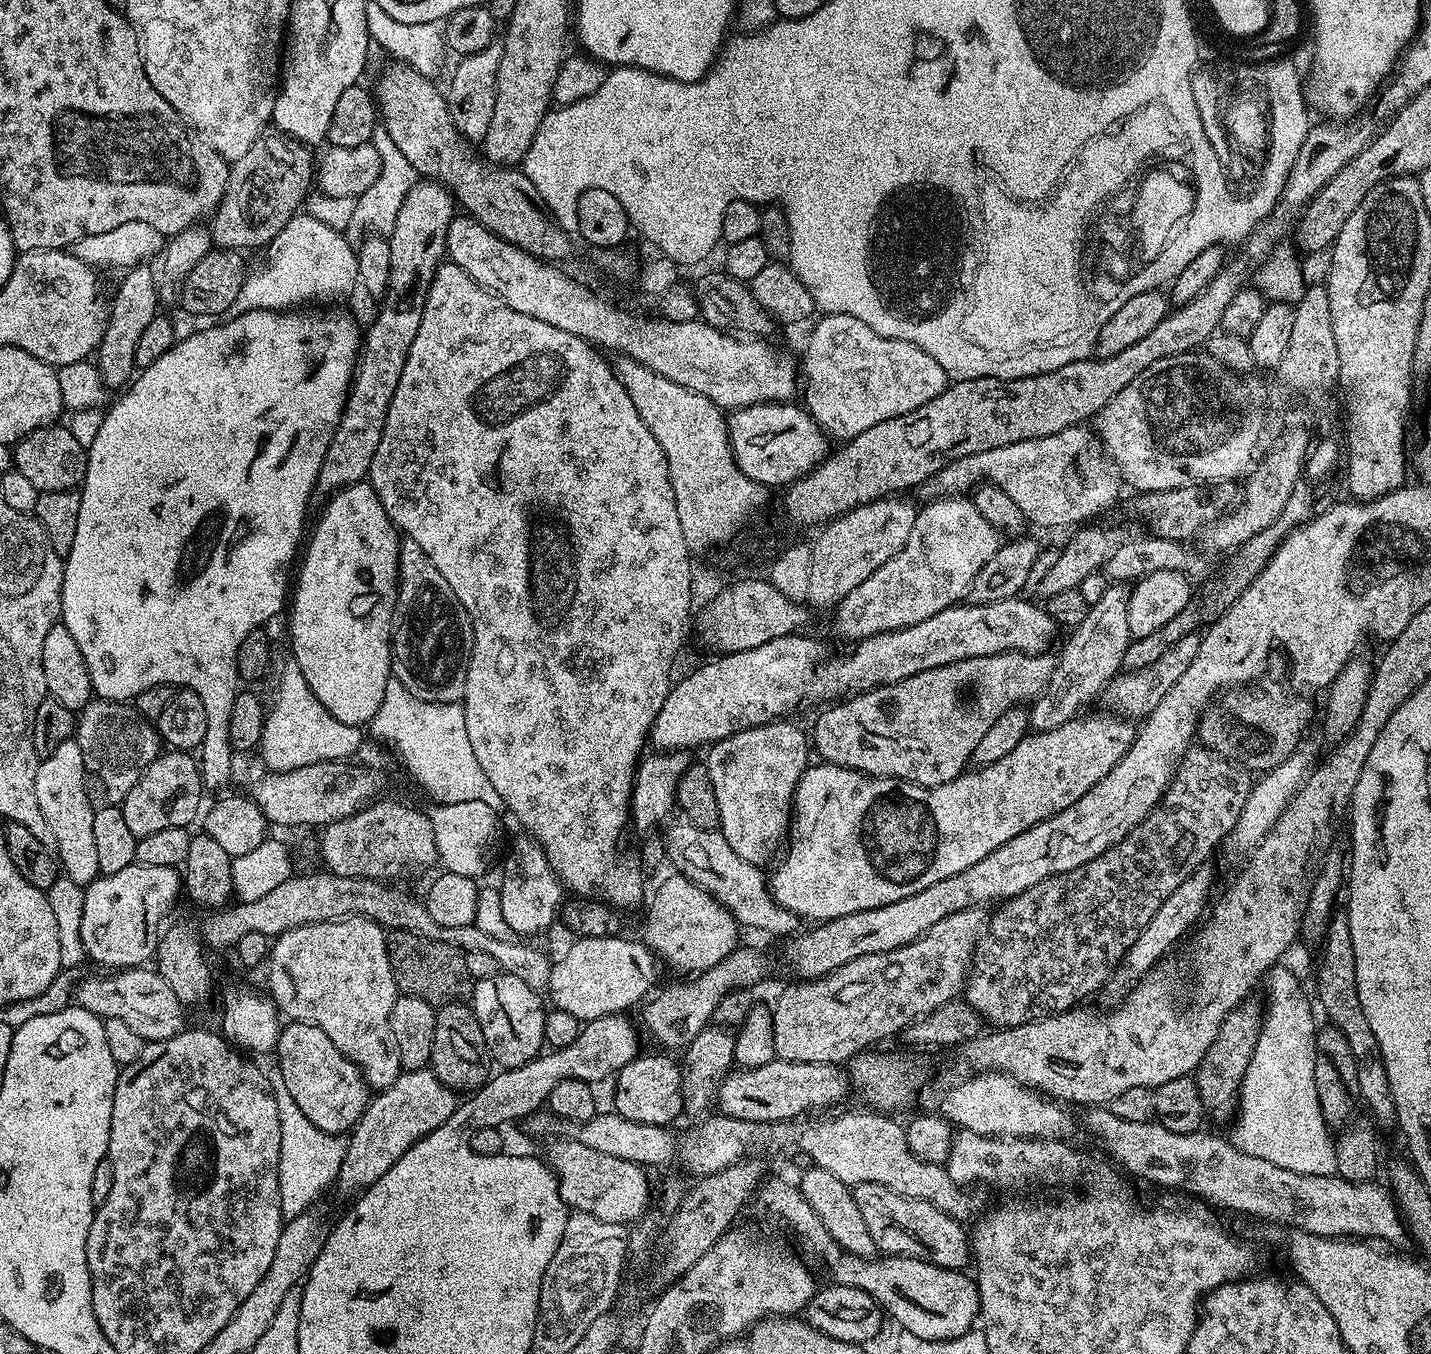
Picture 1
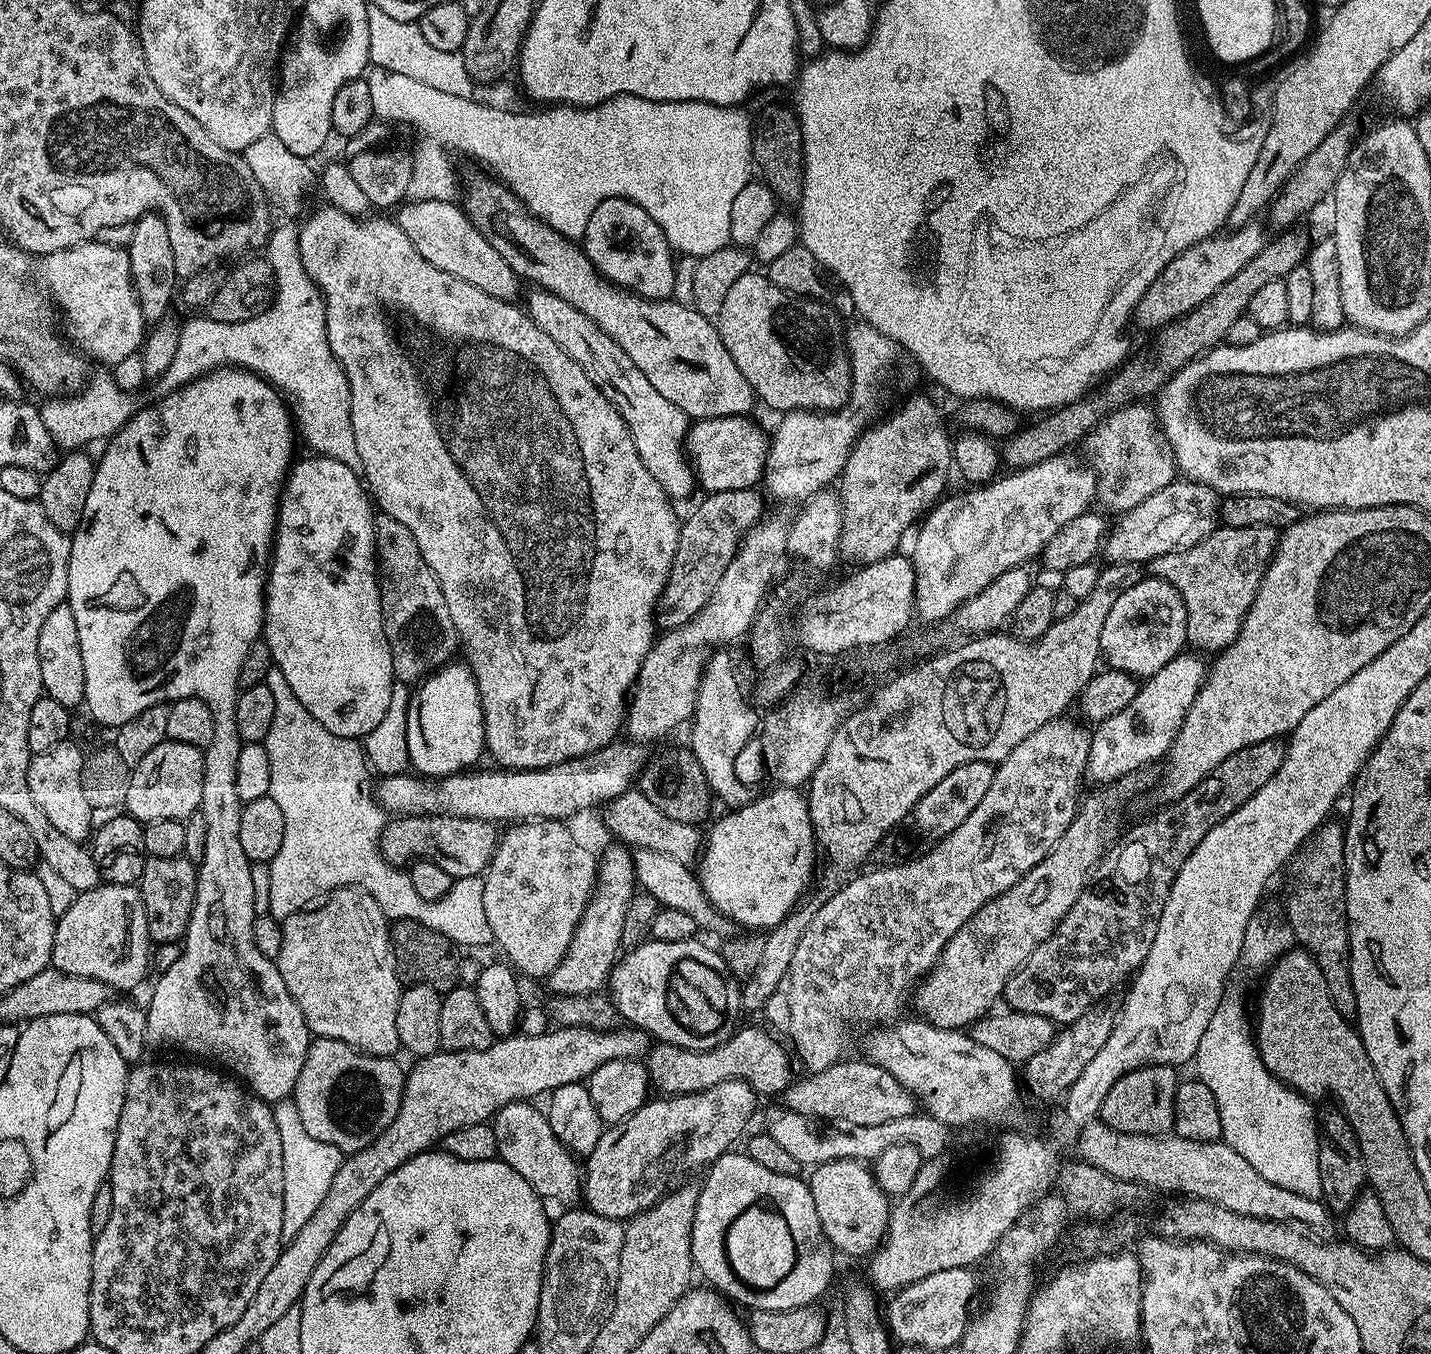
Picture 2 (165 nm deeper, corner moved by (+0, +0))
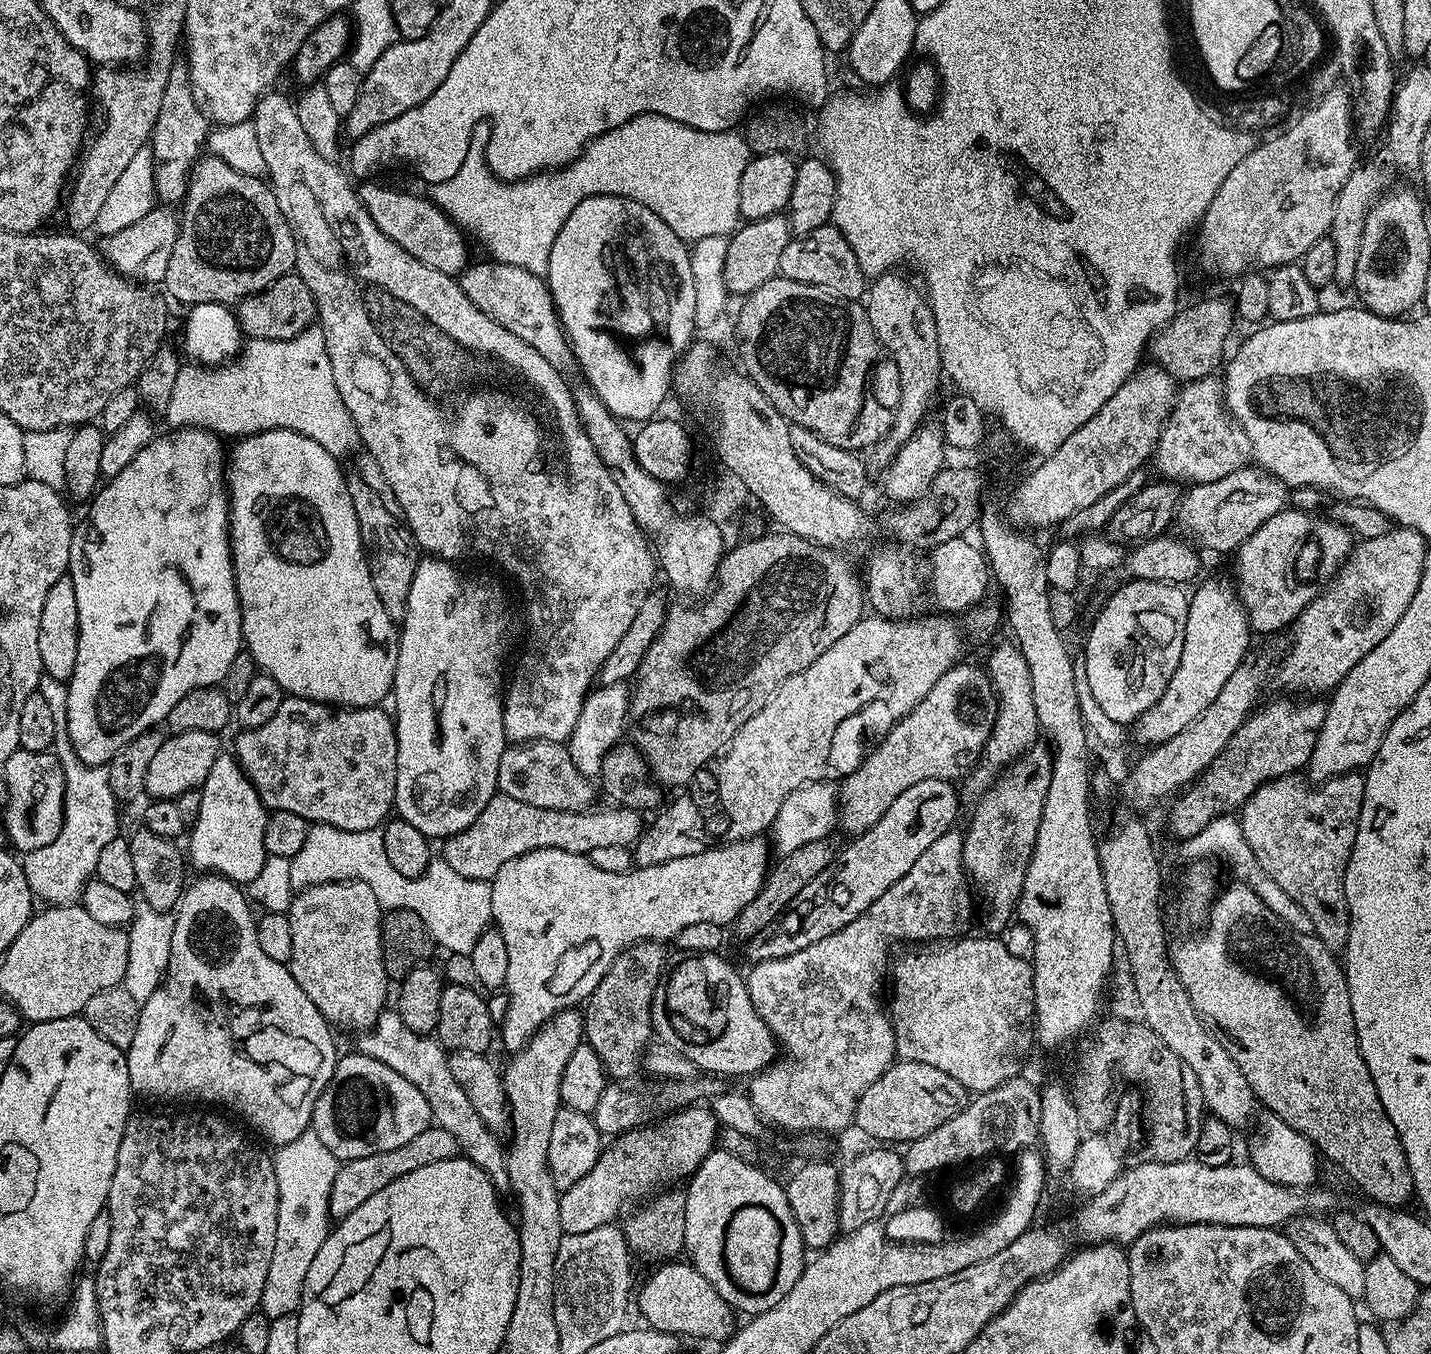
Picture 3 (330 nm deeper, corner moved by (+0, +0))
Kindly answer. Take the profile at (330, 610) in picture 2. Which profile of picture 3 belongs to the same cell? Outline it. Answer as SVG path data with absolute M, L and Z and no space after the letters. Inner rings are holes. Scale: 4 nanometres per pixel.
M285 428L246 436L237 439L233 444L236 445L233 448L231 445L230 459L226 464L228 540L232 544L234 582L242 614L243 647L252 656L257 669L265 676L274 677L278 686L284 689L288 696L301 696L341 708L374 708L383 705L384 701L389 699L398 666L400 634L397 621L390 618L386 606L382 606L382 598L378 598L378 590L374 590L368 559L364 556L362 534L358 530L358 518L354 514L354 502L350 502L348 480L340 469L341 461L322 450L318 442Z

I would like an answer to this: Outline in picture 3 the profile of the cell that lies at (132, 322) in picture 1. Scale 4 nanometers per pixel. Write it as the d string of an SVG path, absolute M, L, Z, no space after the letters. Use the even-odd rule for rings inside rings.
M177 62L170 70L166 94L162 94L162 106L158 109L158 122L152 127L150 141L156 198L161 205L176 206L183 201L188 193L192 166L202 154L209 131L210 117L204 111L201 101L188 82L188 65L184 62Z

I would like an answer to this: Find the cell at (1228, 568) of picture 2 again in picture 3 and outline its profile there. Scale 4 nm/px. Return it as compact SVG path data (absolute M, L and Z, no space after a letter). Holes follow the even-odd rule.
M1295 506L1285 507L1284 511L1274 514L1274 518L1269 518L1268 521L1262 522L1262 526L1258 526L1258 530L1254 534L1250 534L1250 538L1246 538L1246 542L1242 542L1242 546L1237 548L1234 553L1236 559L1236 576L1234 575L1234 587L1240 596L1240 601L1244 604L1244 609L1248 615L1248 623L1251 631L1256 632L1276 632L1279 628L1287 629L1294 624L1297 617L1302 614L1302 610L1306 610L1306 606L1310 606L1310 602L1314 602L1314 598L1318 598L1321 592L1327 588L1332 581L1332 577L1336 575L1337 571L1344 564L1345 558L1352 553L1354 547L1353 533L1349 532L1347 528L1343 528L1341 524L1336 524L1333 520L1329 520L1327 515L1313 514L1311 512L1299 512Z

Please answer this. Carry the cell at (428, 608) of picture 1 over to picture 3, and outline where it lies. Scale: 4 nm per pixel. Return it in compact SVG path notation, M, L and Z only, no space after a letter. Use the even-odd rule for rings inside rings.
M359 478L349 479L348 489L350 502L354 502L354 514L358 518L358 530L362 534L364 556L368 559L374 590L378 590L378 598L382 598L382 606L386 606L390 618L397 622L403 621L410 582L414 582L414 570L418 563L417 545L407 527L398 519L397 513L386 510L386 506L382 506L382 498L378 498L378 494L374 494L366 482Z

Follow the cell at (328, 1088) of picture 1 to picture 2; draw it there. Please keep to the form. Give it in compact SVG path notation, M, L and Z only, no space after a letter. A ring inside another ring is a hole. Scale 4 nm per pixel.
M315 1037L308 1045L306 1062L302 1066L302 1074L298 1076L294 1093L302 1126L306 1126L306 1131L318 1138L318 1142L330 1142L330 1146L338 1146L338 1150L345 1154L370 1146L394 1122L400 1109L406 1072L403 1067L400 1069L398 1061L390 1056L368 1056L341 1040Z

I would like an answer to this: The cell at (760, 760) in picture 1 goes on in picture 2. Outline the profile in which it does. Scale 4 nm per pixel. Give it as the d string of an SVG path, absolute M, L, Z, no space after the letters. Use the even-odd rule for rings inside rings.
M714 654L708 659L708 665L704 668L704 673L700 679L700 693L696 699L696 710L694 713L694 723L692 728L692 743L690 743L691 752L698 760L702 771L706 776L706 782L711 788L711 794L717 801L728 804L729 809L735 810L744 804L749 804L754 798L754 792L744 785L742 777L736 773L736 759L744 752L744 747L752 740L752 735L757 735L761 727L762 720L754 709L748 705L748 700L744 697L744 692L740 689L740 680L736 677L736 672L732 669L732 660L724 654Z

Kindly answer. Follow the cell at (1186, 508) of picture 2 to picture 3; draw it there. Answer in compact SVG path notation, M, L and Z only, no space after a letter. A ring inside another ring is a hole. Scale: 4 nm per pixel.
M1245 466L1234 470L1234 474L1226 474L1226 478L1218 478L1218 482L1191 485L1181 495L1178 524L1180 522L1201 549L1213 548L1216 552L1232 554L1262 522L1284 511L1289 500L1289 489L1277 476L1255 466Z

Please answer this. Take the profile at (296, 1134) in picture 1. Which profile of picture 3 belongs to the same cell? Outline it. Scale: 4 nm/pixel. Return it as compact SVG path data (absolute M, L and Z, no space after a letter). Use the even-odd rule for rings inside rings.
M311 1130L275 1149L272 1165L278 1178L278 1234L274 1234L274 1254L270 1254L270 1270L266 1270L266 1286L262 1286L259 1306L259 1311L272 1321L295 1316L300 1311L306 1274L330 1231L330 1186L334 1186L341 1163Z

